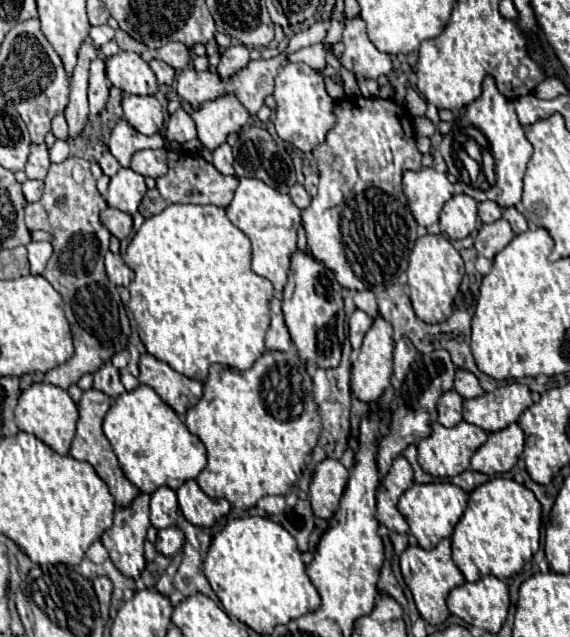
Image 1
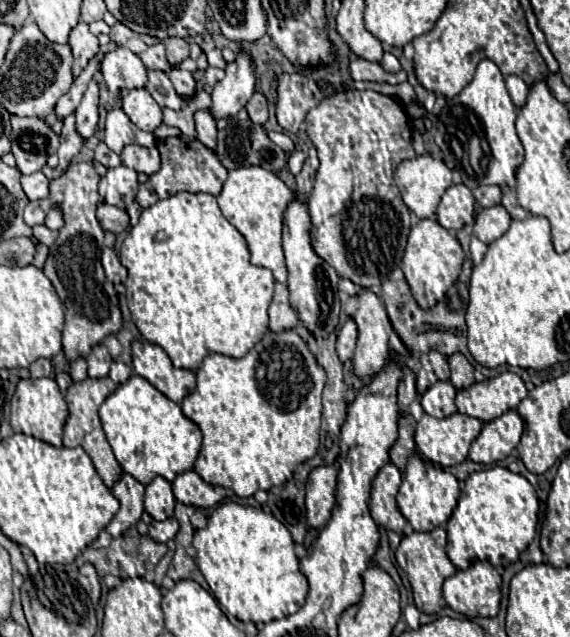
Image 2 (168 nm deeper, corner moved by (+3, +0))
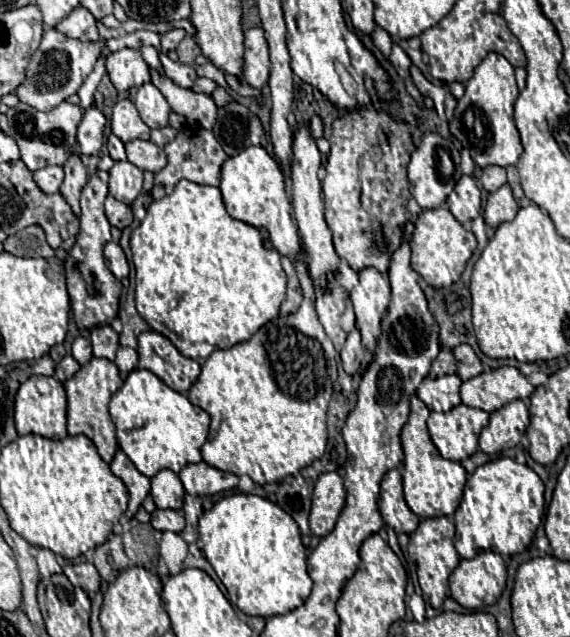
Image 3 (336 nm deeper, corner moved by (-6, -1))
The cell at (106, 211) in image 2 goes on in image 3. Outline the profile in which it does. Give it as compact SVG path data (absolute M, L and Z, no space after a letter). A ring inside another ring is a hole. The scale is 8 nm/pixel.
M107 196L105 200L105 214L107 214L107 220L111 222L111 226L117 226L119 230L131 226L133 222L133 212L127 204L115 200L113 196Z

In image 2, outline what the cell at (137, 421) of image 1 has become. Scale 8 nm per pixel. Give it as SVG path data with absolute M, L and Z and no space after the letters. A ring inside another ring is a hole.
M130 375L126 383L120 383L102 403L100 421L122 471L142 485L148 485L156 475L174 481L178 473L194 469L202 445L198 425L182 413L178 403L162 395L144 377Z

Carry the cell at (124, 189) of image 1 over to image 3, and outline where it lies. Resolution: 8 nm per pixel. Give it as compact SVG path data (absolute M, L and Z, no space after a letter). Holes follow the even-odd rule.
M115 162L109 170L109 194L119 202L131 204L141 194L143 170L131 162Z

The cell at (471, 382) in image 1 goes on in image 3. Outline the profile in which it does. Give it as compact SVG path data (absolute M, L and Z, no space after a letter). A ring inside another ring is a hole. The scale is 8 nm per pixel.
M461 344L453 348L453 354L457 358L457 376L465 382L469 378L475 378L477 374L483 372L483 364L477 358L477 354L473 352L473 348L469 344Z

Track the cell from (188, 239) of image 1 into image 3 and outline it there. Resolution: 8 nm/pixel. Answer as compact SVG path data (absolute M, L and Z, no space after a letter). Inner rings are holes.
M181 180L171 196L165 196L161 200L151 202L151 206L147 208L147 216L145 220L133 230L131 234L131 252L133 252L133 264L137 270L137 288L135 288L135 300L137 300L137 312L141 314L141 318L159 334L163 334L165 338L169 338L175 348L187 356L193 358L197 362L203 362L211 352L221 350L221 348L231 348L239 342L249 340L265 322L273 320L275 316L279 316L279 306L285 300L285 272L281 268L281 260L279 254L275 250L265 250L263 248L263 240L257 228L235 220L227 214L223 200L221 200L221 190L215 186L201 186L189 180Z

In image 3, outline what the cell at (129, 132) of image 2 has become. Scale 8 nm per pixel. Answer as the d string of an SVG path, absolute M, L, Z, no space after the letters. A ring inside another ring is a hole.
M119 100L113 108L111 130L123 144L131 140L149 140L149 126L141 120L131 100Z

